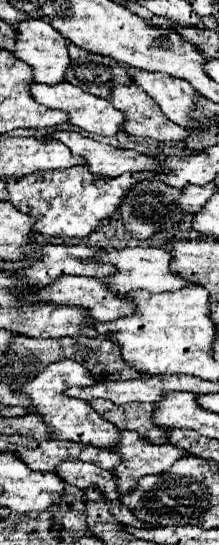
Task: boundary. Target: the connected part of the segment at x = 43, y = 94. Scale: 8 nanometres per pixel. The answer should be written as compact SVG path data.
M34 83L32 85L32 97L50 107L50 109L62 109L70 115L70 123L84 129L84 131L90 131L90 133L96 133L96 135L106 135L106 137L114 137L116 133L122 131L122 123L124 123L124 113L120 113L110 101L102 99L102 97L96 97L96 95L90 95L90 93L84 93L80 87L74 87L70 83L62 83L62 85L40 85L40 83Z

